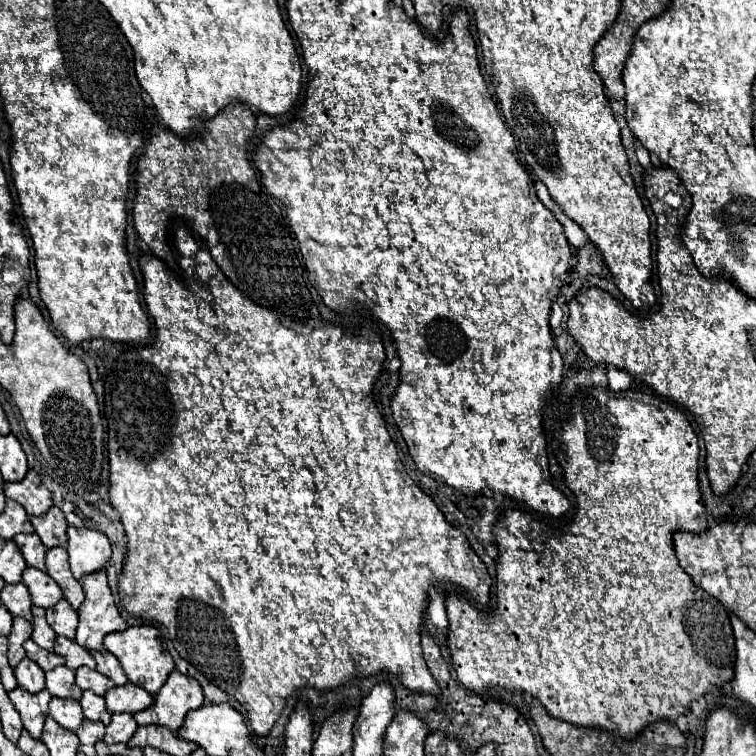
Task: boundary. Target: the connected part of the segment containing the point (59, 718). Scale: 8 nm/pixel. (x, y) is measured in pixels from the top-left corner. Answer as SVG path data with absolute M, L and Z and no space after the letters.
M52 697L50 701L50 717L68 731L76 731L84 721L84 713L78 701L58 699L58 697Z

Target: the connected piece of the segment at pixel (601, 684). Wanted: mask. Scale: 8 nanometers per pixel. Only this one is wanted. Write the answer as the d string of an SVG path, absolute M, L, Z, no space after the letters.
M590 389L590 391L582 391L580 395L576 395L572 399L572 409L570 409L570 419L562 425L562 427L556 427L554 431L554 439L552 439L552 445L554 445L554 453L556 453L556 459L558 463L562 465L564 469L564 477L566 477L566 485L572 489L572 493L576 495L576 513L572 517L572 521L568 525L562 525L560 529L556 527L556 531L550 527L548 529L548 519L536 515L536 513L528 513L528 511L518 511L518 509L508 509L506 511L506 523L504 525L498 525L498 531L494 531L496 535L496 541L498 541L498 551L500 551L500 557L498 557L498 575L496 575L496 595L498 595L498 609L494 613L480 613L476 611L476 607L472 607L466 599L460 599L456 595L446 595L446 607L448 607L448 625L450 625L450 633L448 633L448 647L452 651L452 661L454 661L454 669L456 669L456 675L458 675L458 681L472 693L486 693L490 689L504 689L504 691L516 691L516 693L522 693L522 695L528 695L532 699L538 699L548 713L552 713L552 717L556 719L562 719L562 721L568 721L568 723L574 723L576 727L590 727L590 729L598 729L598 731L610 731L622 739L630 739L630 737L636 737L638 733L642 733L642 729L646 729L648 723L654 723L654 721L676 721L682 713L688 713L690 707L692 707L692 701L698 701L700 697L704 697L706 693L710 693L714 687L722 687L724 683L730 683L732 677L734 677L734 663L736 663L736 647L734 647L734 633L732 633L732 625L730 625L730 617L728 613L722 609L722 605L718 601L714 601L710 595L706 595L702 589L698 589L692 579L682 571L682 567L678 565L678 559L676 559L676 551L674 551L674 533L676 531L688 531L693 533L700 533L706 530L704 527L708 527L708 519L706 519L706 511L704 511L704 503L702 503L702 493L700 493L700 487L698 487L698 453L700 453L700 447L698 447L698 437L694 433L694 429L690 427L690 421L686 419L686 415L676 407L672 405L670 401L666 399L660 399L660 397L652 397L652 395L646 395L646 393L640 393L640 391L634 391L634 389L628 389L626 393L614 393L614 391L604 391L604 389Z

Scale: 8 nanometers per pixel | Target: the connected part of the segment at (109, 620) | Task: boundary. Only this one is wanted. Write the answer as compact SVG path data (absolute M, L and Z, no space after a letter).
M104 569L82 577L82 585L84 585L86 599L78 609L80 623L74 641L86 647L88 651L104 653L106 651L102 643L104 635L114 631L124 631L128 625L116 609Z

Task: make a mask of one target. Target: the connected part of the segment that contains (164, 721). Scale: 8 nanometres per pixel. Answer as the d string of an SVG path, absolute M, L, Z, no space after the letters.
M174 669L164 687L154 697L154 705L136 713L134 721L138 725L160 725L168 727L170 731L178 731L186 713L198 709L202 703L204 695L198 681Z

